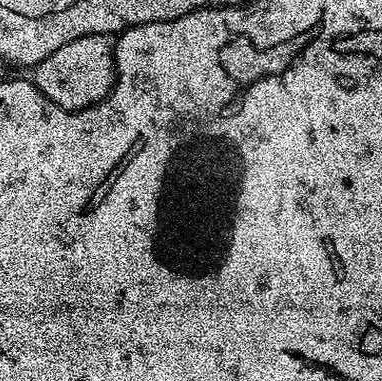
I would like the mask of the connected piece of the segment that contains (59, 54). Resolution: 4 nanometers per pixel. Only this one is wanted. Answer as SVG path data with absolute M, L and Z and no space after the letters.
M89 35L73 39L52 51L43 62L34 65L31 79L37 89L61 109L77 111L98 104L109 96L117 76L114 41L110 35Z

